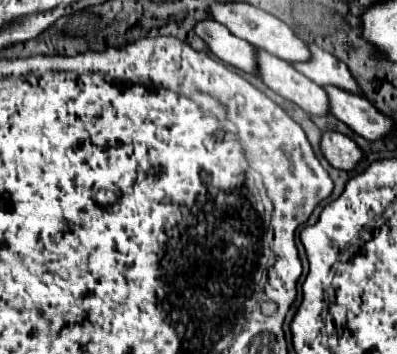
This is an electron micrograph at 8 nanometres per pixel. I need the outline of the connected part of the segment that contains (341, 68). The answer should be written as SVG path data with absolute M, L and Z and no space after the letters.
M307 43L307 47L311 51L311 59L305 63L293 63L295 69L299 69L305 77L309 77L317 85L335 85L345 91L359 93L359 87L355 79L351 79L351 73L347 71L347 65L343 61L331 57L315 43Z

